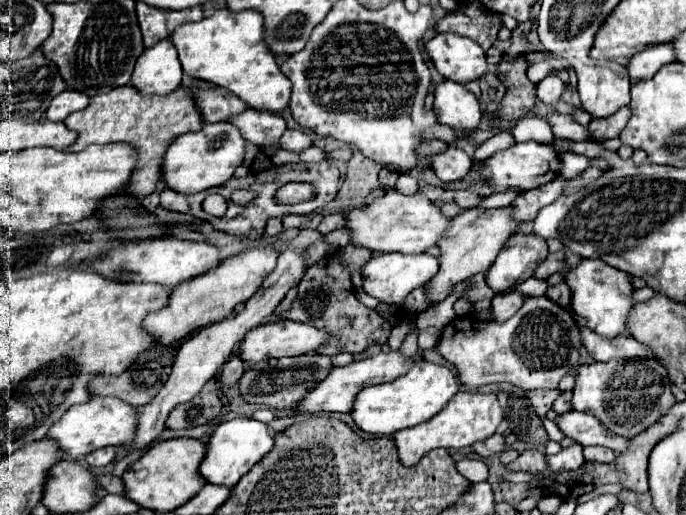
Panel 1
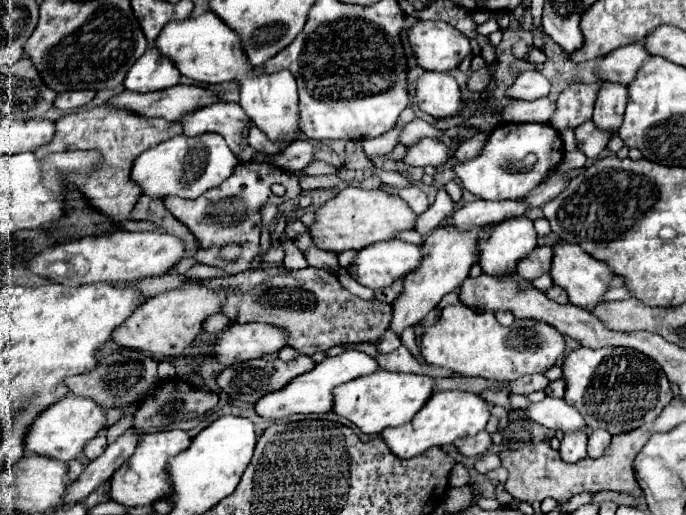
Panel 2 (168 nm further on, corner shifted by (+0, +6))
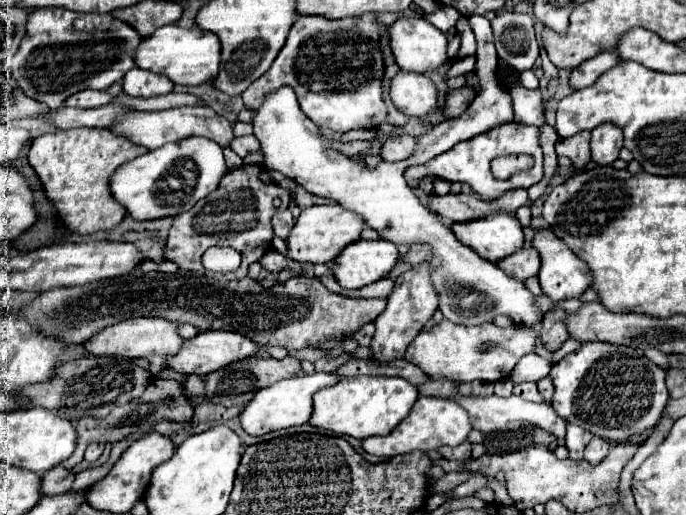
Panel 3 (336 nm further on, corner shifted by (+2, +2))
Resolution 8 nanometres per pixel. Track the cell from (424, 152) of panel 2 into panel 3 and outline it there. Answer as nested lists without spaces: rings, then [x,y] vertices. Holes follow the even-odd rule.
[[[390,134],[390,136],[386,136],[378,156],[386,162],[400,162],[400,160],[406,160],[408,156],[412,156],[414,146],[416,146],[416,138],[406,136],[406,134]]]

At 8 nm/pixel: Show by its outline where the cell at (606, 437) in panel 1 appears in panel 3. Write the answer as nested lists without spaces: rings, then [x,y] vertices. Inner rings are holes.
[[[456,392],[454,396],[450,396],[450,400],[454,400],[456,404],[460,404],[472,422],[472,428],[480,430],[480,432],[494,432],[494,430],[516,430],[516,428],[524,428],[524,426],[540,426],[548,432],[552,432],[558,438],[564,438],[566,434],[566,420],[560,418],[554,408],[550,404],[534,404],[528,400],[522,400],[520,396],[508,396],[508,398],[500,398],[500,396],[474,396],[474,394],[462,394]]]

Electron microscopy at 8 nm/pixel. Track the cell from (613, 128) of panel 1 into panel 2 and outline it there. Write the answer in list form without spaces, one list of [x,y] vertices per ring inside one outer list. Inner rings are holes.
[[[592,120],[580,124],[574,132],[576,132],[578,150],[582,150],[588,158],[596,158],[612,138],[612,132],[604,132],[602,128],[596,128]]]

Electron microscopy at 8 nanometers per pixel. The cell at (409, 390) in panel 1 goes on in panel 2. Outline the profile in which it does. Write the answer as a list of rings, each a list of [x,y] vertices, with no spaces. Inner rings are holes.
[[[378,370],[368,376],[360,376],[334,390],[334,412],[354,422],[364,434],[380,434],[384,428],[408,424],[416,412],[434,394],[434,378],[428,374],[402,374]]]

